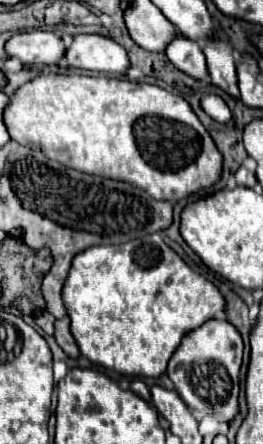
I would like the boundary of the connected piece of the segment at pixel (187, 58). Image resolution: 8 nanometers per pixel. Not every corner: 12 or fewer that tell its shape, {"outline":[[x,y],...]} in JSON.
{"outline":[[182,32],[164,54],[178,70],[206,78],[206,58]]}

